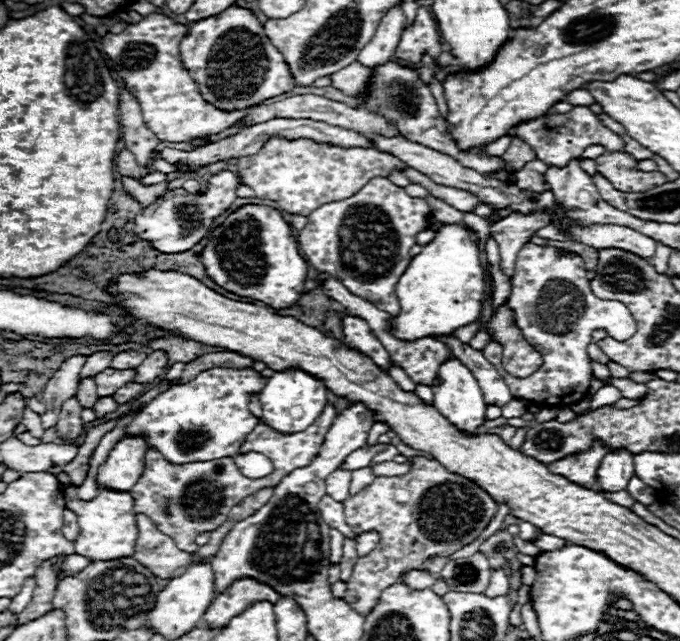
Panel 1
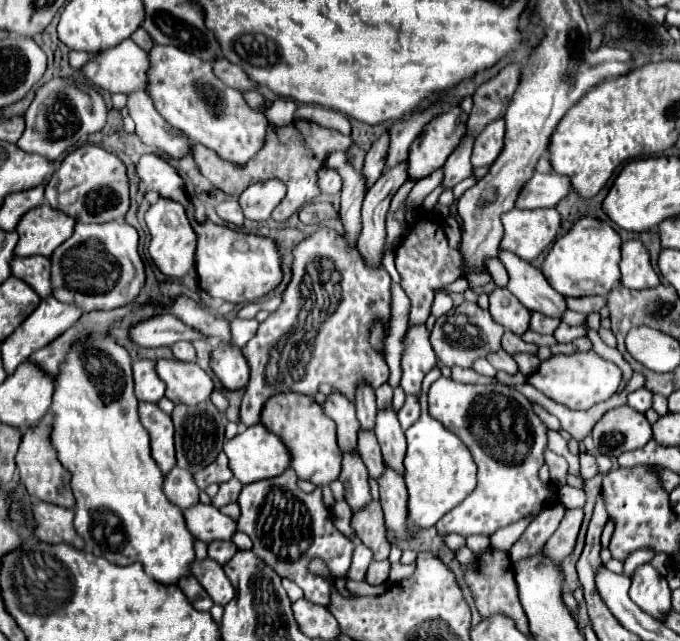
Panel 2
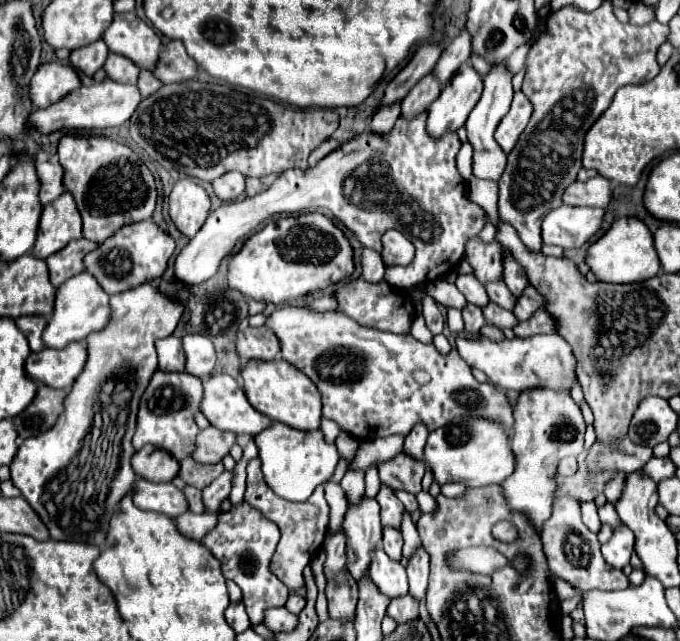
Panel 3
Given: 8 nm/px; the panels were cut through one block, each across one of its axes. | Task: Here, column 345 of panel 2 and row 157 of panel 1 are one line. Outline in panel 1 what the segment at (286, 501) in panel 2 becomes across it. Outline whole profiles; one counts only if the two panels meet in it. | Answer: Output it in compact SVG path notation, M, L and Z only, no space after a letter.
M574 106L568 114L548 114L534 122L524 122L514 130L516 136L520 136L526 144L532 146L536 152L536 158L542 160L546 166L566 166L572 158L580 158L580 154L594 144L604 146L608 151L623 152L624 140L618 134L614 134L610 128L606 128L596 114L592 114L586 106Z

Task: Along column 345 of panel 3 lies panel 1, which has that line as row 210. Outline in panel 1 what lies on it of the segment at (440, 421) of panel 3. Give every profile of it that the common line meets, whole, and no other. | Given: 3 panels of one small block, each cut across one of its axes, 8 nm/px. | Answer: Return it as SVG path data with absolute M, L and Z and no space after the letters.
M374 178L368 182L358 194L340 200L340 202L330 202L320 206L308 216L308 224L298 232L298 244L302 248L304 258L318 270L326 272L332 278L338 278L352 294L366 298L370 304L378 306L380 310L388 312L390 316L400 314L400 304L394 294L394 286L398 278L406 272L410 264L410 254L408 250L416 244L416 234L428 228L428 214L430 206L426 204L424 198L412 198L406 194L404 188L392 184L388 178Z

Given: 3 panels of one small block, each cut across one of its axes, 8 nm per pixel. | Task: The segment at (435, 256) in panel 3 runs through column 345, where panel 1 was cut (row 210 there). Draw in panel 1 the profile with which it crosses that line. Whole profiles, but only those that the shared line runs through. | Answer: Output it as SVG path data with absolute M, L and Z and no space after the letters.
M222 170L208 180L206 194L190 194L182 188L170 190L168 194L158 198L154 204L144 208L140 216L136 216L134 232L140 238L150 240L156 250L162 250L166 254L190 250L194 244L198 244L208 234L208 230L212 228L214 216L220 216L224 210L230 208L230 204L236 198L238 180L240 180L240 176L234 176L232 172Z

